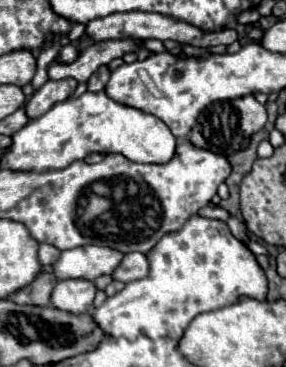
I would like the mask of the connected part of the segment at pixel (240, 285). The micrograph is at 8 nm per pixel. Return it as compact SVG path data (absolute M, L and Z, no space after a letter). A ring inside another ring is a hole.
M191 216L179 232L165 234L157 242L157 246L147 252L147 258L151 264L147 278L125 284L125 288L119 294L107 298L107 302L101 308L93 308L93 312L91 312L93 322L105 334L115 336L115 338L123 336L129 340L137 338L139 334L145 334L149 338L167 336L167 338L179 340L195 316L235 304L243 296L255 298L255 300L265 300L265 296L267 296L267 280L265 280L265 274L259 268L255 256L251 254L251 250L245 244L241 244L229 232L227 224L221 220Z

